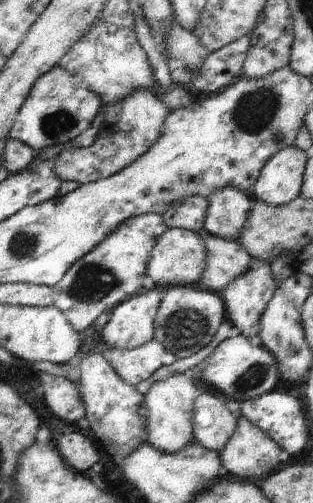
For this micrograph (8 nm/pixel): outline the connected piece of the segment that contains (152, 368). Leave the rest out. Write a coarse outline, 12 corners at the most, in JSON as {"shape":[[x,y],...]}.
{"shape":[[151,340],[132,350],[109,348],[108,362],[130,386],[161,366],[165,348]]}

